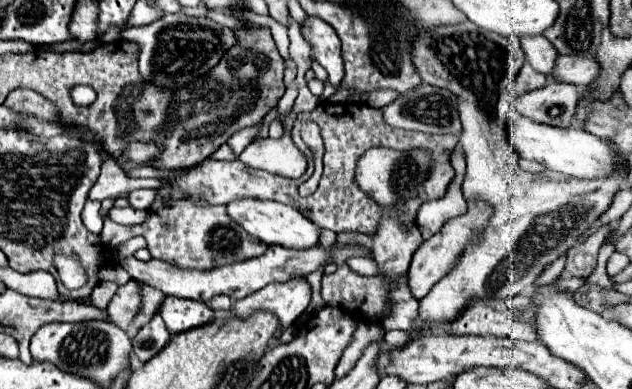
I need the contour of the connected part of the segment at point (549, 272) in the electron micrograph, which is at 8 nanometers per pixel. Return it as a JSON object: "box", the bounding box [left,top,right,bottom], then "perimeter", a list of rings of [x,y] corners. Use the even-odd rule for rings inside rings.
{"box":[537,256,565,284],"perimeter":[[[561,256],[561,260],[555,260],[555,264],[551,264],[551,268],[545,268],[545,272],[537,278],[537,284],[547,284],[549,280],[555,280],[561,276],[565,266],[565,256]]]}

